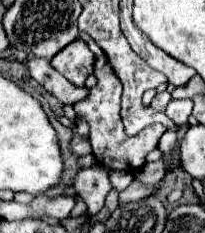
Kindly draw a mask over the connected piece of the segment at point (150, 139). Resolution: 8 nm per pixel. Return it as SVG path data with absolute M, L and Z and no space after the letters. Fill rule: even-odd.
M81 33L79 35L87 45L89 49L93 51L95 55L95 71L93 75L97 77L97 85L89 89L89 95L83 99L83 101L77 101L73 105L75 113L77 113L77 119L85 119L87 125L89 125L89 141L91 141L91 147L93 147L93 155L95 159L107 167L107 169L123 169L123 171L139 171L143 165L145 165L145 155L149 151L153 151L161 139L161 135L167 131L165 127L147 127L145 131L129 137L125 135L123 131L123 123L121 123L121 117L119 117L119 97L121 97L121 81L117 79L117 75L113 73L113 69L109 67L107 63L107 57L105 53L97 47L97 43L87 35L87 33Z

